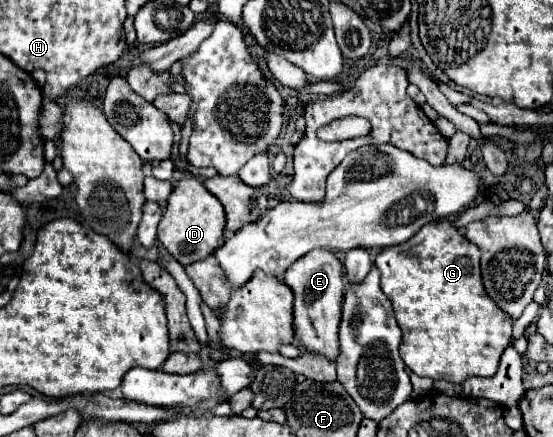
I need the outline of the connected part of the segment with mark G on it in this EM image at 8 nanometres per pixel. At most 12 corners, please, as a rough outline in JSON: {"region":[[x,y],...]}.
{"region":[[449,221],[375,251],[419,377],[491,377],[513,321]]}

